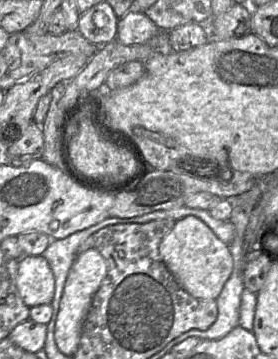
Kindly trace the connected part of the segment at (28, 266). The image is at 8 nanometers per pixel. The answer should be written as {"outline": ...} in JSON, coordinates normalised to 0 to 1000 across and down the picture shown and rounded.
{"outline":[[[83,710],[65,724],[58,797],[94,852],[183,847],[198,819],[198,774],[155,710]]]}

